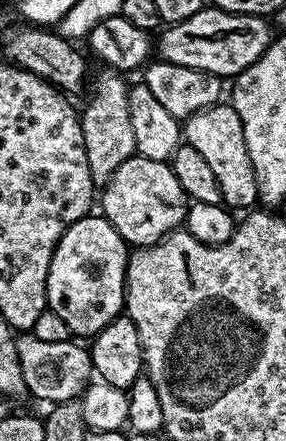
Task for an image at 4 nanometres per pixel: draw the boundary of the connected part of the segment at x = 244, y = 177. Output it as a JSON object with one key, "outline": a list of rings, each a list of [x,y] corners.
{"outline":[[[214,104],[184,119],[183,138],[188,146],[195,148],[195,152],[203,155],[203,160],[207,160],[211,172],[215,172],[215,180],[219,180],[222,203],[234,211],[245,212],[256,207],[259,202],[255,168],[247,152],[247,140],[243,136],[243,120],[239,120],[239,112],[235,112],[231,104],[221,105]]]}

